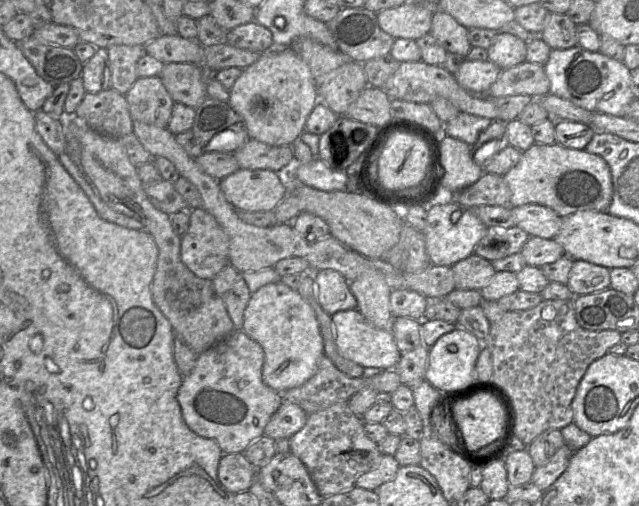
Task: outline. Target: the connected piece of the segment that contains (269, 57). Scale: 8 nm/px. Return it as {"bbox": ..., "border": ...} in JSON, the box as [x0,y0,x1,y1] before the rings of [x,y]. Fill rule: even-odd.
{"bbox":[228,43,319,146],"border":[[[274,43],[269,50],[261,54],[258,60],[256,60],[253,64],[242,70],[241,75],[235,81],[233,87],[229,90],[228,100],[228,103],[230,104],[232,109],[242,117],[249,138],[256,139],[271,146],[292,146],[293,143],[296,142],[305,132],[307,118],[318,102],[319,95],[315,85],[315,79],[312,76],[309,66],[290,47],[275,48]]]}

